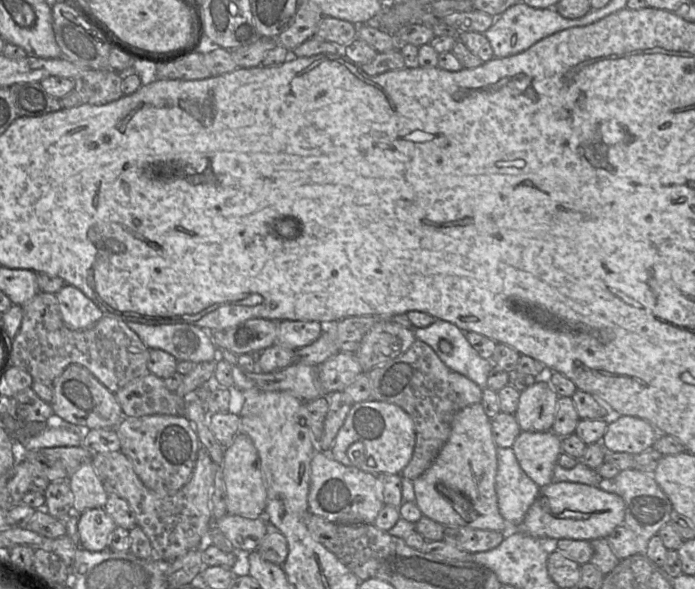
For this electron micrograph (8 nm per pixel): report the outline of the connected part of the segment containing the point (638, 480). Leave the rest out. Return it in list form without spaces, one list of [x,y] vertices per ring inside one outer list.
[[[626,469],[620,471],[613,478],[602,478],[597,486],[606,492],[615,493],[623,499],[625,518],[622,525],[628,526],[637,536],[647,540],[647,542],[672,518],[672,504],[651,473]]]

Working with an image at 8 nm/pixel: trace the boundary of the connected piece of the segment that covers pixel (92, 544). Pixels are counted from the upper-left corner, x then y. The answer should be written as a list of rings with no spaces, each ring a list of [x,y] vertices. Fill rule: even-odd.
[[[93,508],[79,515],[78,533],[80,546],[98,552],[108,548],[111,535],[117,525],[104,508]]]

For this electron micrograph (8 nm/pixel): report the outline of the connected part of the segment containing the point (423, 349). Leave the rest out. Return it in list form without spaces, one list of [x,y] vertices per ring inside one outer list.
[[[416,339],[402,355],[369,371],[371,399],[396,404],[412,418],[416,442],[412,458],[401,476],[414,481],[434,462],[449,439],[454,415],[463,408],[481,403],[483,390],[472,380],[448,368],[426,343]]]

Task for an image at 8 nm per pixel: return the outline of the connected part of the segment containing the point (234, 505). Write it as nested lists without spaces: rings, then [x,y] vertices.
[[[240,431],[231,444],[224,449],[222,473],[227,490],[228,514],[239,515],[249,519],[264,517],[267,492],[257,449],[246,433]]]

